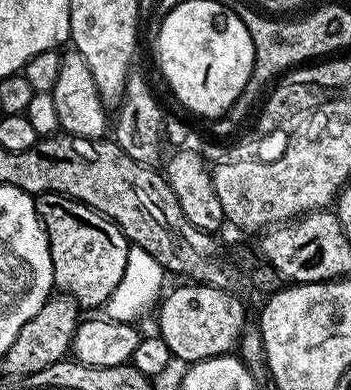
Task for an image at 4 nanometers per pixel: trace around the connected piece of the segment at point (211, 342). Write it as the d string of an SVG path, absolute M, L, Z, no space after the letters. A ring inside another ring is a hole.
M187 281L184 287L175 287L162 296L158 304L159 328L157 334L165 341L172 356L183 365L199 363L209 357L234 352L239 338L248 326L247 311L239 295L219 288L208 287L203 282Z

